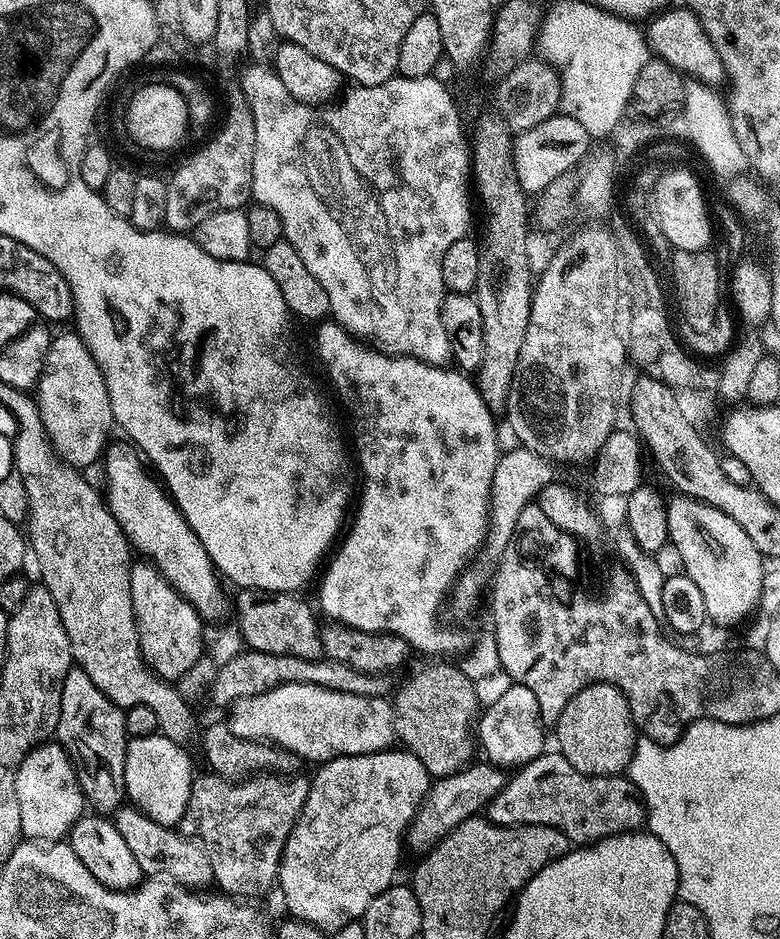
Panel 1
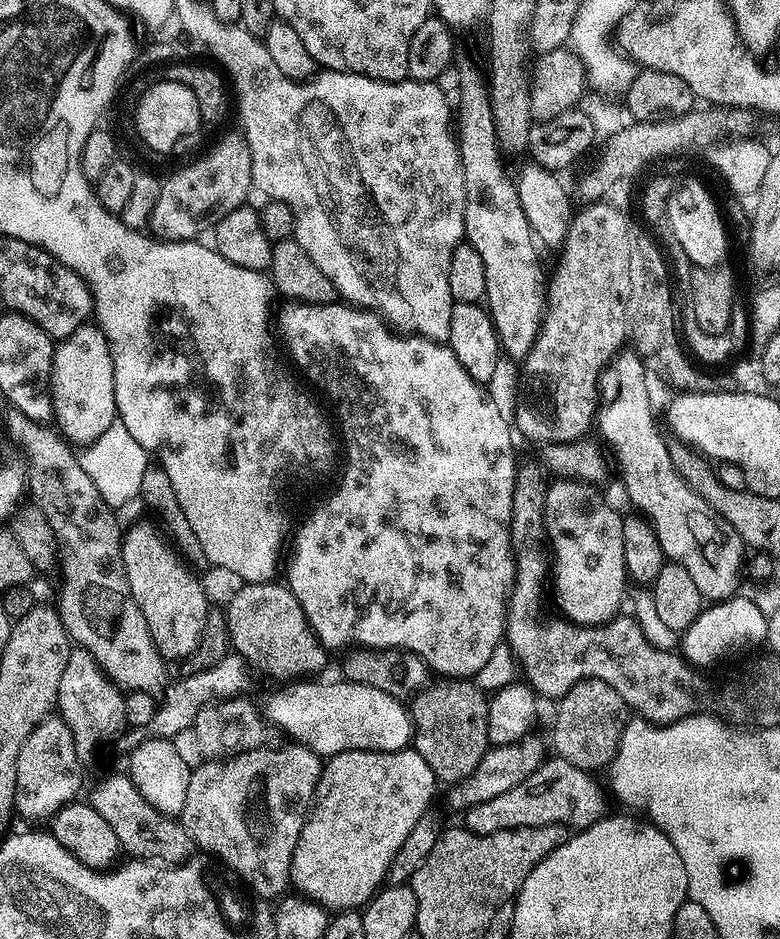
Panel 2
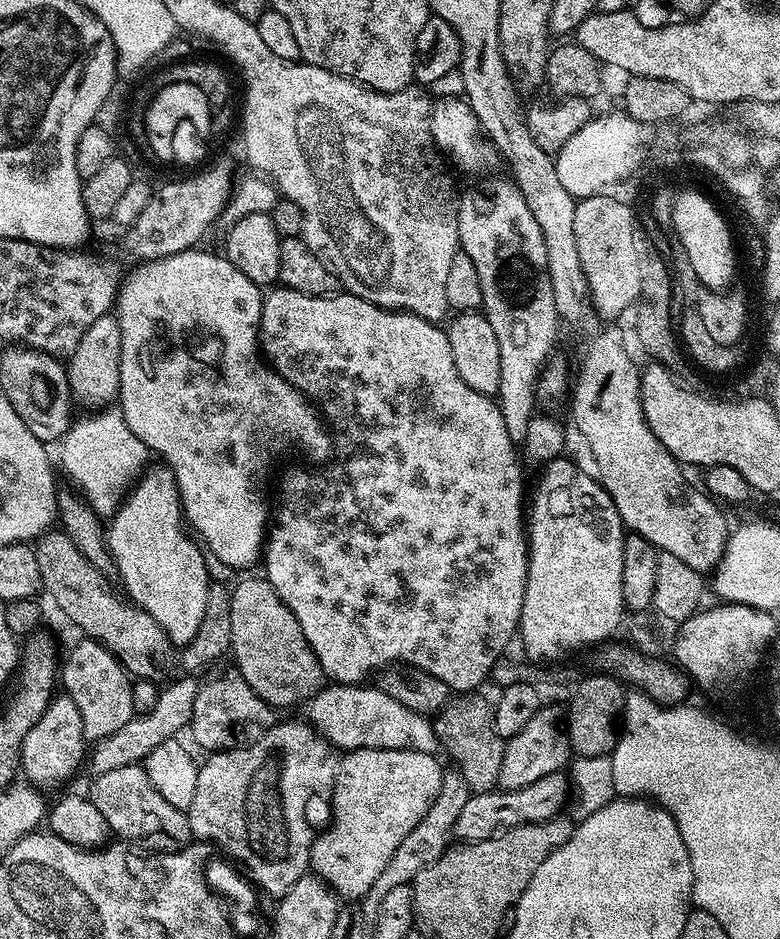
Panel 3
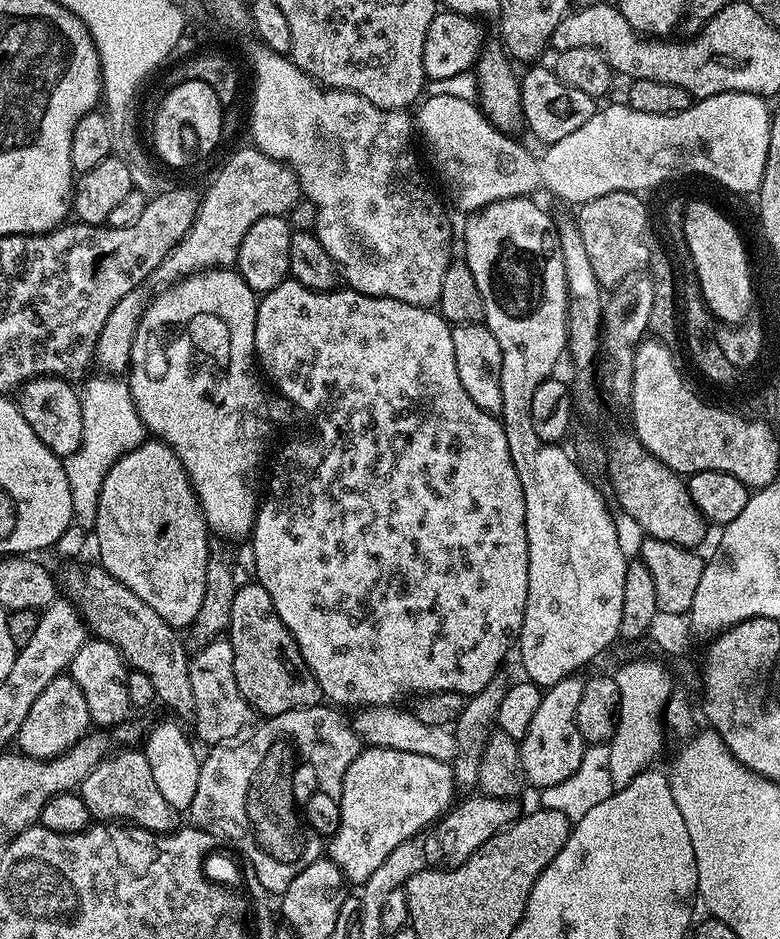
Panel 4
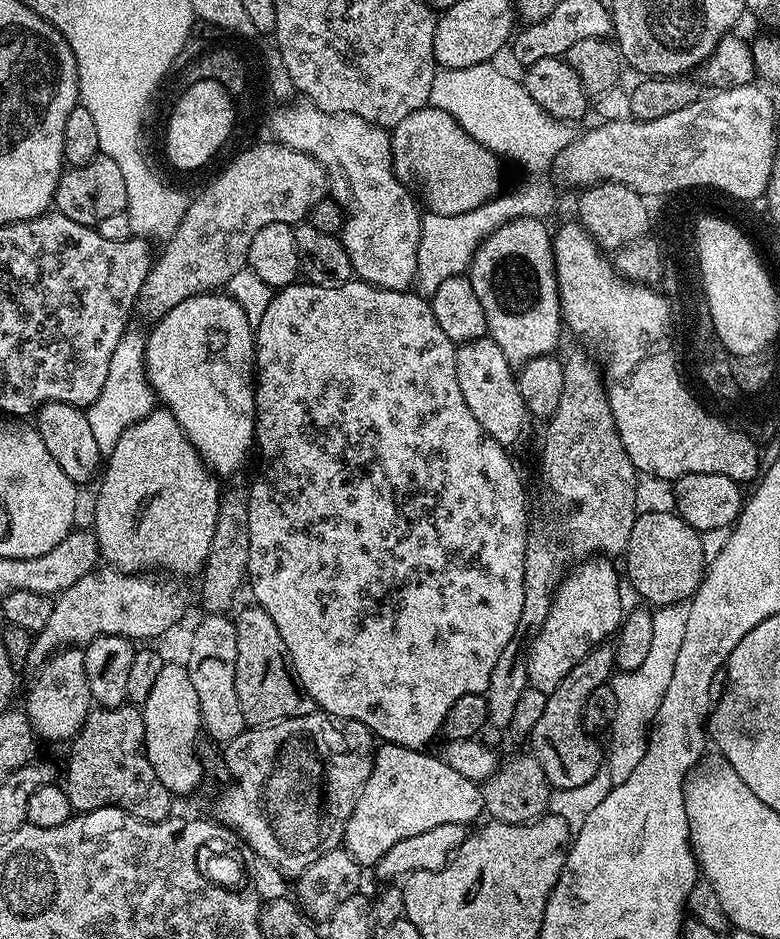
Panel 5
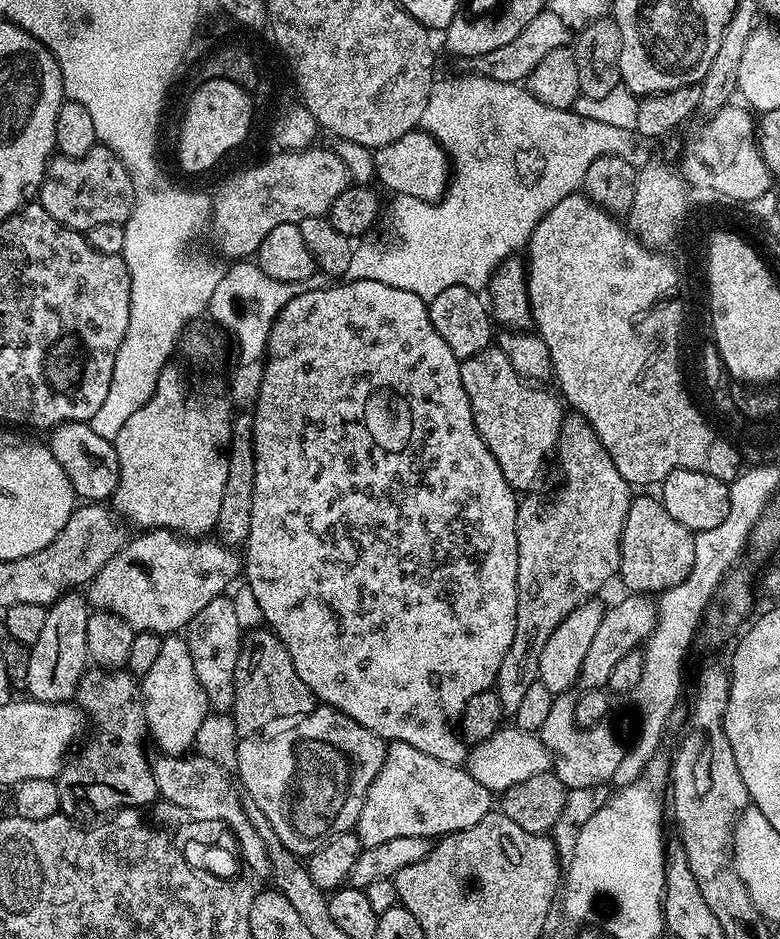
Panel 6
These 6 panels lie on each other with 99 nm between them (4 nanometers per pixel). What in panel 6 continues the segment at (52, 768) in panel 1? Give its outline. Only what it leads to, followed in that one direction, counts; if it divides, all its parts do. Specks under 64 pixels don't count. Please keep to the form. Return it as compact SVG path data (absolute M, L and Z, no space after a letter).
M69 590L59 596L54 603L47 605L46 623L38 642L28 649L30 654L30 671L26 673L28 683L26 692L31 699L62 704L71 701L77 695L80 680L90 664L86 626L90 615L90 605L79 591Z

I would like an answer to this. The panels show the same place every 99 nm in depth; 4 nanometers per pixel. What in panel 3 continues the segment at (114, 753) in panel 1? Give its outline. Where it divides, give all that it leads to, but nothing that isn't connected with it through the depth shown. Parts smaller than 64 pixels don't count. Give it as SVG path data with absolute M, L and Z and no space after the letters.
M80 638L80 641L68 652L68 657L63 657L62 667L58 672L58 680L63 691L78 708L78 714L82 716L82 730L85 741L95 742L114 734L121 726L126 726L133 718L132 710L132 680L123 665L117 660L116 654L105 648L99 640Z

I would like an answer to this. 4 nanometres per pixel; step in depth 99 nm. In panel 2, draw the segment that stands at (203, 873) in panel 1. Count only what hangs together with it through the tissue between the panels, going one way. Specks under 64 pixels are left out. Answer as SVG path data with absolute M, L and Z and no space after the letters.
M127 774L110 776L102 781L93 790L90 803L94 810L98 810L98 814L102 814L102 818L106 818L106 823L114 829L114 834L118 834L121 849L129 857L175 866L185 863L191 857L188 855L194 852L192 839L186 834L179 819L166 816L150 806L150 802L146 802L146 798L138 794L131 776Z

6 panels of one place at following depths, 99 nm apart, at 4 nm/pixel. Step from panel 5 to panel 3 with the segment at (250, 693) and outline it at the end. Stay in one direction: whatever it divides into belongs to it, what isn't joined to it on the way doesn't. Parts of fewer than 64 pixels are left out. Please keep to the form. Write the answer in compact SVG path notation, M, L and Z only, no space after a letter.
M259 575L244 580L230 592L230 649L231 659L236 659L235 671L254 690L258 698L262 698L273 709L288 708L291 704L303 705L319 694L321 688L325 687L326 677L322 666L316 655L310 650L306 638L302 634L302 626L298 626L298 620L294 614L278 598L274 586Z

